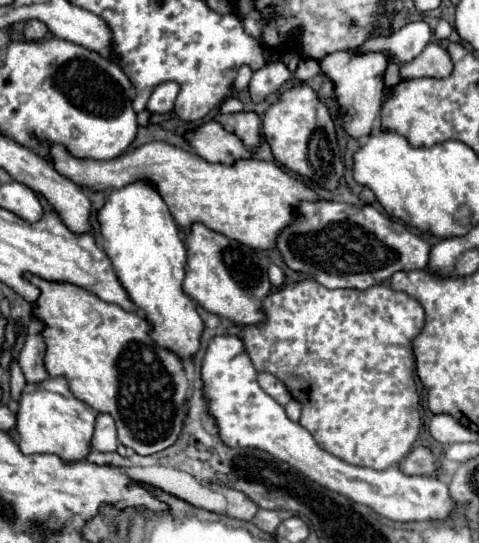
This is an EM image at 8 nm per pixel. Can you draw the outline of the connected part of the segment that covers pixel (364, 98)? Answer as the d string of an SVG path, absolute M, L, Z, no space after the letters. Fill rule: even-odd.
M332 52L332 54L324 56L318 64L320 64L320 72L334 82L338 118L342 120L344 132L354 140L362 140L362 138L370 136L376 114L380 114L380 106L384 102L386 54L384 52L366 52L366 54Z

